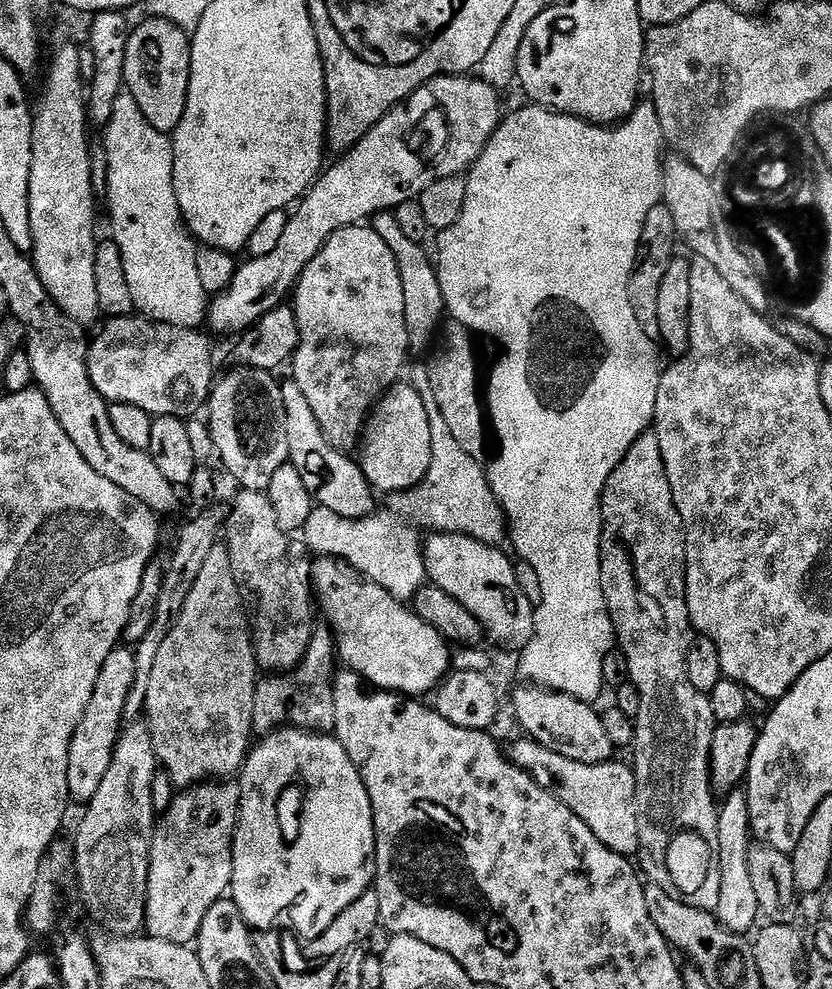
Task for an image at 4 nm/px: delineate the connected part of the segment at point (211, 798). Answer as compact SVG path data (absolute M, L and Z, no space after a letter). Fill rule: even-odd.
M201 782L193 787L185 788L172 800L168 813L159 817L152 834L152 849L150 850L150 870L148 871L148 889L146 890L146 914L144 915L144 928L147 935L154 940L162 942L174 942L175 944L191 945L196 937L200 935L202 918L210 914L210 906L217 904L219 900L225 899L226 893L232 886L232 839L236 833L236 819L240 813L240 797L235 787L227 788L224 782Z

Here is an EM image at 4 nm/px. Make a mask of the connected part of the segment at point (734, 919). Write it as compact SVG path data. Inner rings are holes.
M743 791L730 792L719 805L718 811L720 814L718 818L718 846L720 847L722 894L718 900L718 906L714 910L714 915L728 931L748 934L760 916L758 897L750 878L750 862L748 861L748 846L754 840L750 801Z

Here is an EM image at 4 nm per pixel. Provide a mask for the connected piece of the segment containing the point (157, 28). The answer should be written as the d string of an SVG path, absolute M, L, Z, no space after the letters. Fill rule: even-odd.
M148 18L145 24L131 29L124 67L126 91L138 102L138 110L142 110L154 130L171 134L176 131L178 122L182 122L190 86L191 53L189 33L169 20Z

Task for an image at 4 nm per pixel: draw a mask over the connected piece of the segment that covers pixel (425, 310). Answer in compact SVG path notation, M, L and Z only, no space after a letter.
M380 212L373 217L372 227L381 238L390 246L400 264L400 277L402 278L402 298L406 298L406 330L408 343L413 349L424 348L433 343L438 335L438 329L446 316L442 286L438 282L435 263L423 251L421 245L406 238L406 233L398 226L395 213Z

